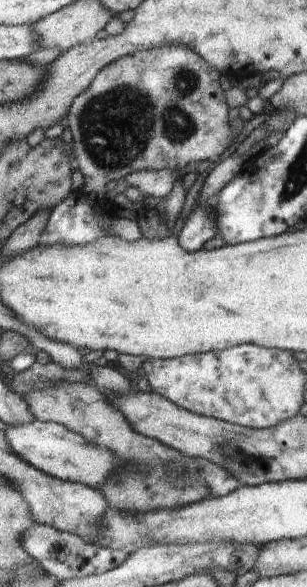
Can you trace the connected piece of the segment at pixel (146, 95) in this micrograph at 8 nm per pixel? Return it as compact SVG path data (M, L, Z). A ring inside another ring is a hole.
M176 44L147 50L136 49L135 52L120 56L117 60L114 60L112 64L108 64L105 68L102 68L102 71L98 72L92 85L75 99L75 103L71 106L68 115L70 123L70 134L68 138L73 147L72 157L75 161L77 171L80 171L84 178L81 191L87 195L87 198L92 202L94 202L94 199L102 199L100 195L104 195L104 191L106 191L104 187L106 187L110 181L118 181L118 179L126 177L133 171L144 169L152 171L158 171L158 169L178 171L178 169L184 169L184 165L188 165L188 163L200 163L200 161L210 161L210 163L213 164L214 161L238 139L238 133L234 135L234 131L230 129L228 105L226 105L226 101L224 101L224 91L222 91L218 79L220 79L220 72L214 66L211 66L205 58L199 55L195 50Z

